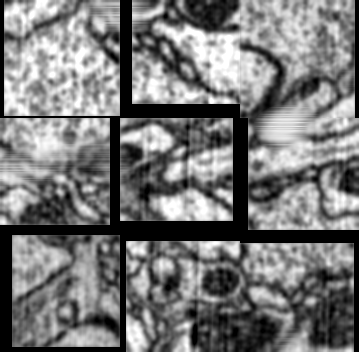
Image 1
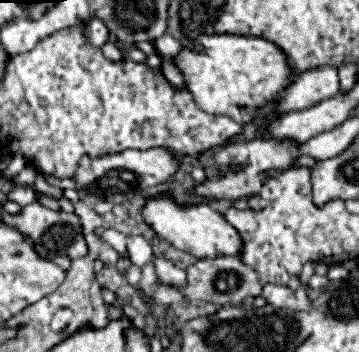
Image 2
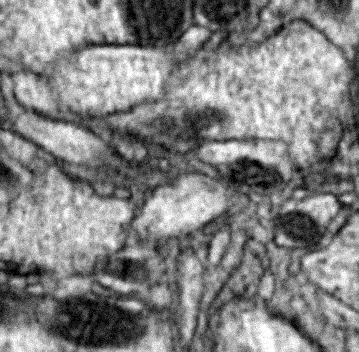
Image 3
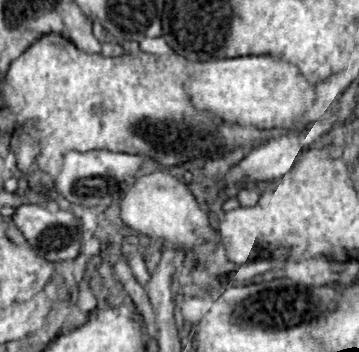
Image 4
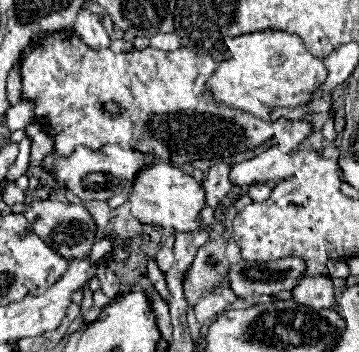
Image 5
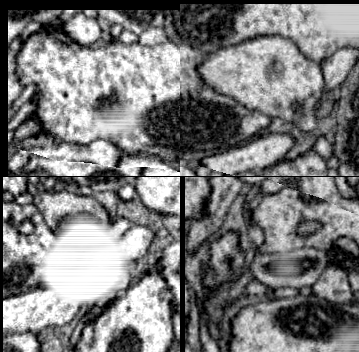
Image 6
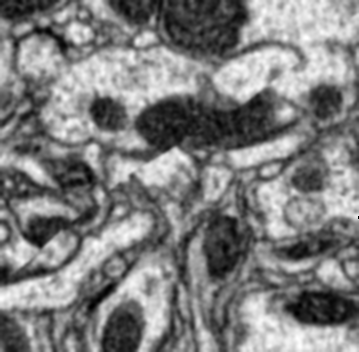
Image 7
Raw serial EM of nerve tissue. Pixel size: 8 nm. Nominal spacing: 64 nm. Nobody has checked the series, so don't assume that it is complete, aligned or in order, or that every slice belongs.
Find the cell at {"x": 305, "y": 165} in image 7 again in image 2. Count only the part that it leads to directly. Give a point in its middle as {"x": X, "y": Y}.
{"x": 279, "y": 225}

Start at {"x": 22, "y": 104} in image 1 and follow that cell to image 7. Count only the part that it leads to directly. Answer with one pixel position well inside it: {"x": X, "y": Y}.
{"x": 156, "y": 101}

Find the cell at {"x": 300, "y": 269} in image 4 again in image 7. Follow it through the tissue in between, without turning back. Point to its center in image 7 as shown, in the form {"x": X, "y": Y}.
{"x": 330, "y": 272}

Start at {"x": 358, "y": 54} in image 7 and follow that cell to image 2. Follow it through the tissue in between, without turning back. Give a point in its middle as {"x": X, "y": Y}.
{"x": 322, "y": 84}

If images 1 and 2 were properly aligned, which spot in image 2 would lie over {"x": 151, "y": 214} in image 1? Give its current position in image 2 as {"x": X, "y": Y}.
{"x": 162, "y": 237}

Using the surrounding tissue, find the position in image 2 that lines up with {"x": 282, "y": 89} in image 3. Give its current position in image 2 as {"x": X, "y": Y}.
{"x": 80, "y": 98}

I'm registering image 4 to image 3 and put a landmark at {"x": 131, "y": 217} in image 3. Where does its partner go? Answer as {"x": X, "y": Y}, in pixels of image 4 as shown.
{"x": 221, "y": 229}

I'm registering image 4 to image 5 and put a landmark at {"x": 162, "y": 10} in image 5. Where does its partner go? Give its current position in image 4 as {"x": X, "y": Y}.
{"x": 151, "y": 12}

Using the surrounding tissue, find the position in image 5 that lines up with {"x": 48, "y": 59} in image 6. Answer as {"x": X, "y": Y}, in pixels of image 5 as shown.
{"x": 58, "y": 63}

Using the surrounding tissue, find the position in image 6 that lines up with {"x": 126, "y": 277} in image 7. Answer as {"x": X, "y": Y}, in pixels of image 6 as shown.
{"x": 128, "y": 290}

